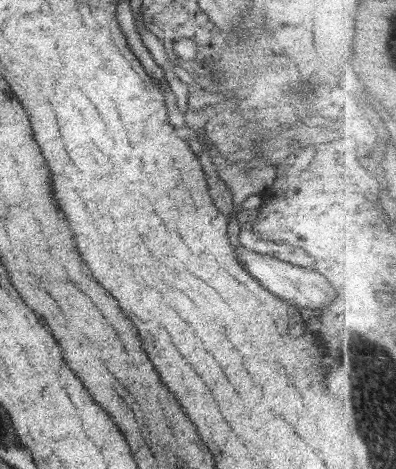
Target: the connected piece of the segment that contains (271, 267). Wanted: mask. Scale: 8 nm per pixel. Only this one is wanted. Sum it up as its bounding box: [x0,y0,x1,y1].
[235,245,336,308]

